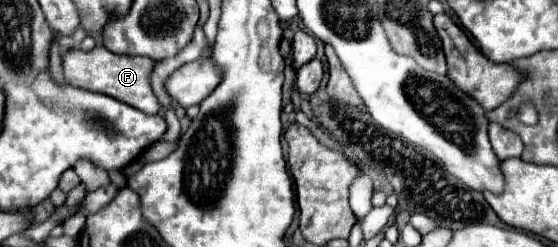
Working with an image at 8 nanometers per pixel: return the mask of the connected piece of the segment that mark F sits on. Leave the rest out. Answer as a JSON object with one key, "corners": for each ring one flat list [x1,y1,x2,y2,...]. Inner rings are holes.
{"corners":[[97,45,91,51,81,51,75,47,63,55,63,69,65,69,67,83,85,87,89,91,111,95,143,113,149,113,149,115,161,111,161,103,157,101,157,97,151,89,151,79,149,79,153,67,155,67,155,61,149,57,117,55,117,53,111,53,103,45]]}

